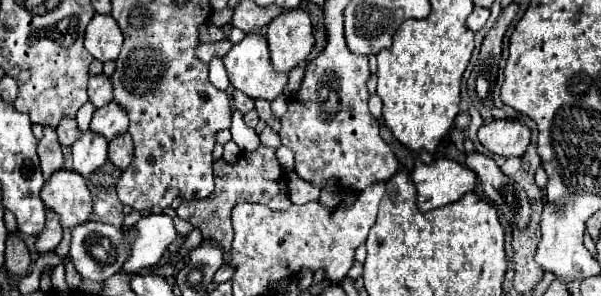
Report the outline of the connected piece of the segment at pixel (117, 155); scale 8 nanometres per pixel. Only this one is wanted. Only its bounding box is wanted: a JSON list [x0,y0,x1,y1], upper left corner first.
[108,133,134,171]

